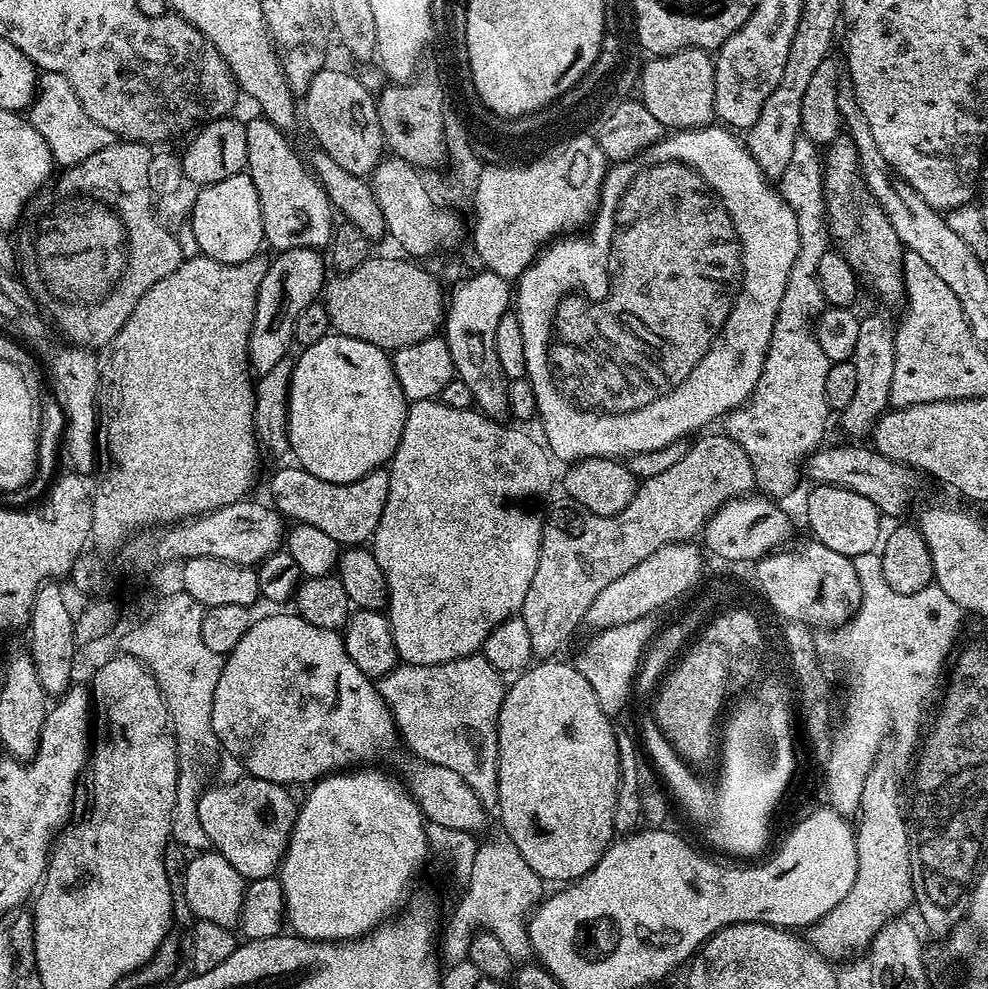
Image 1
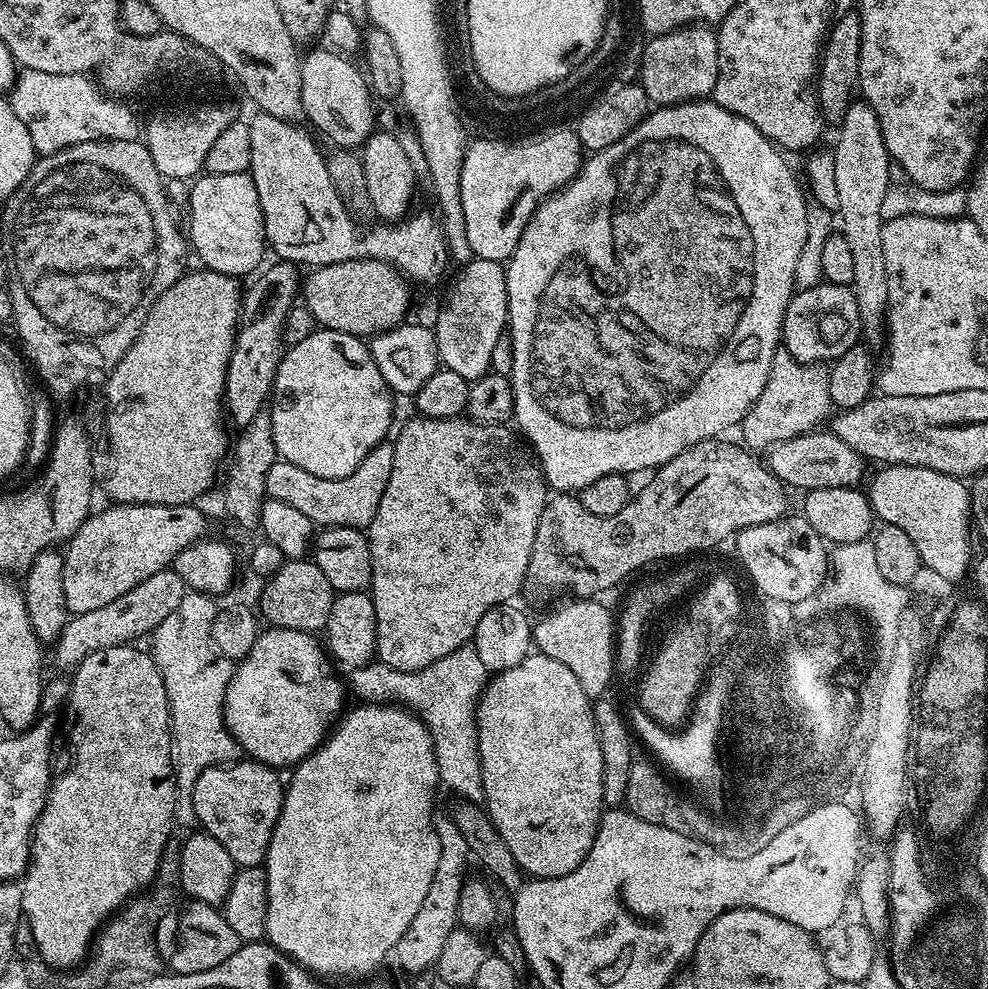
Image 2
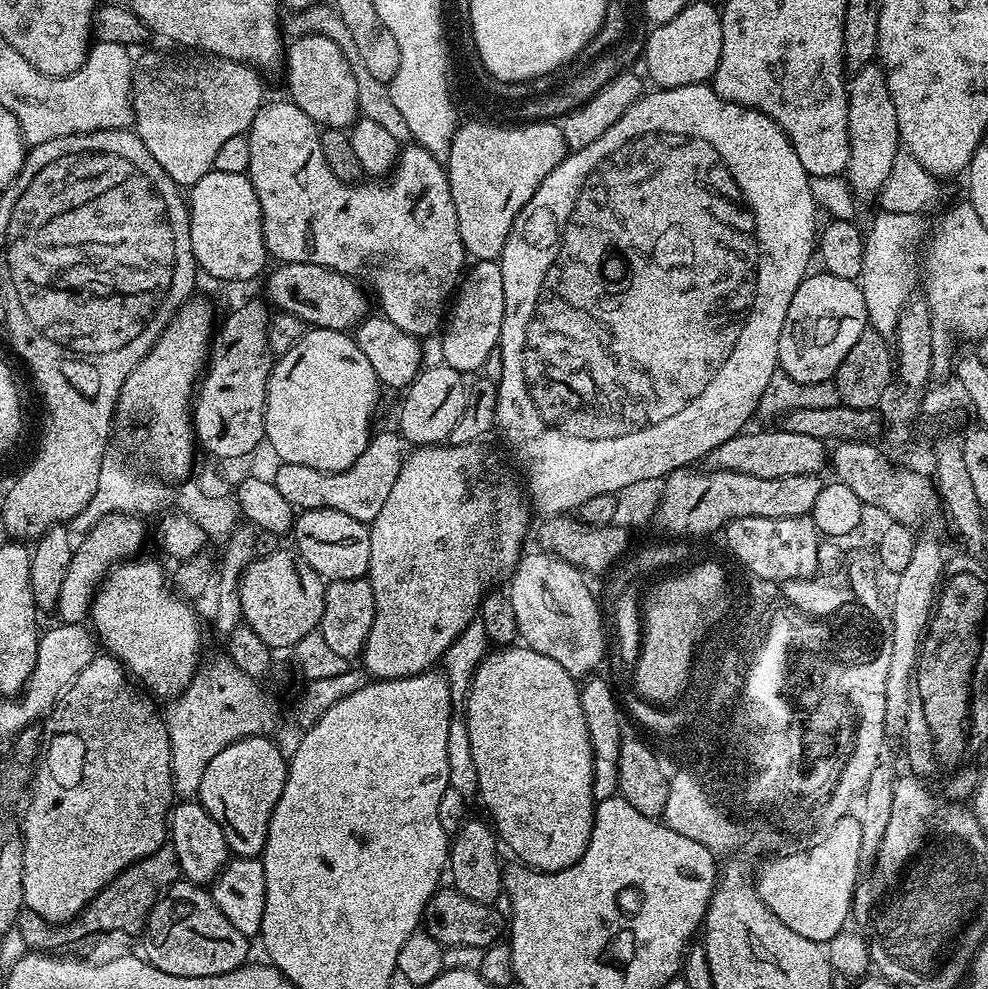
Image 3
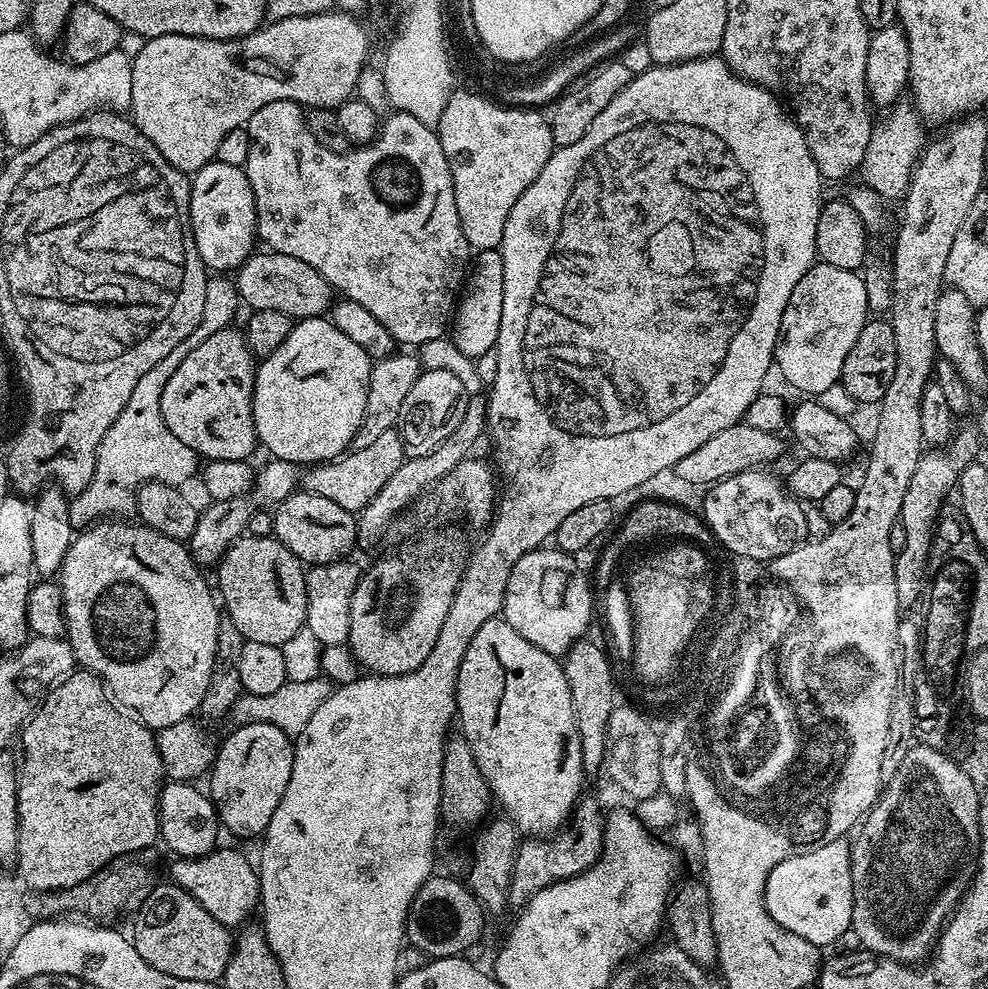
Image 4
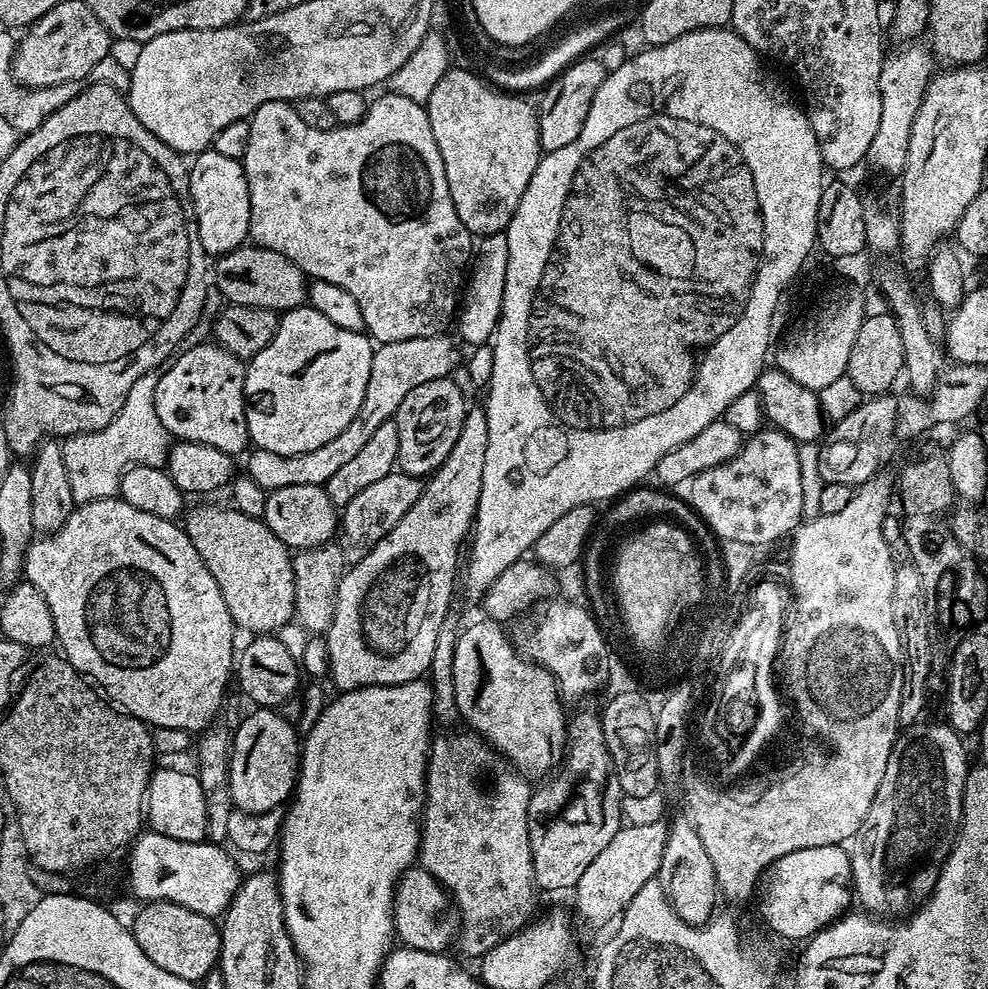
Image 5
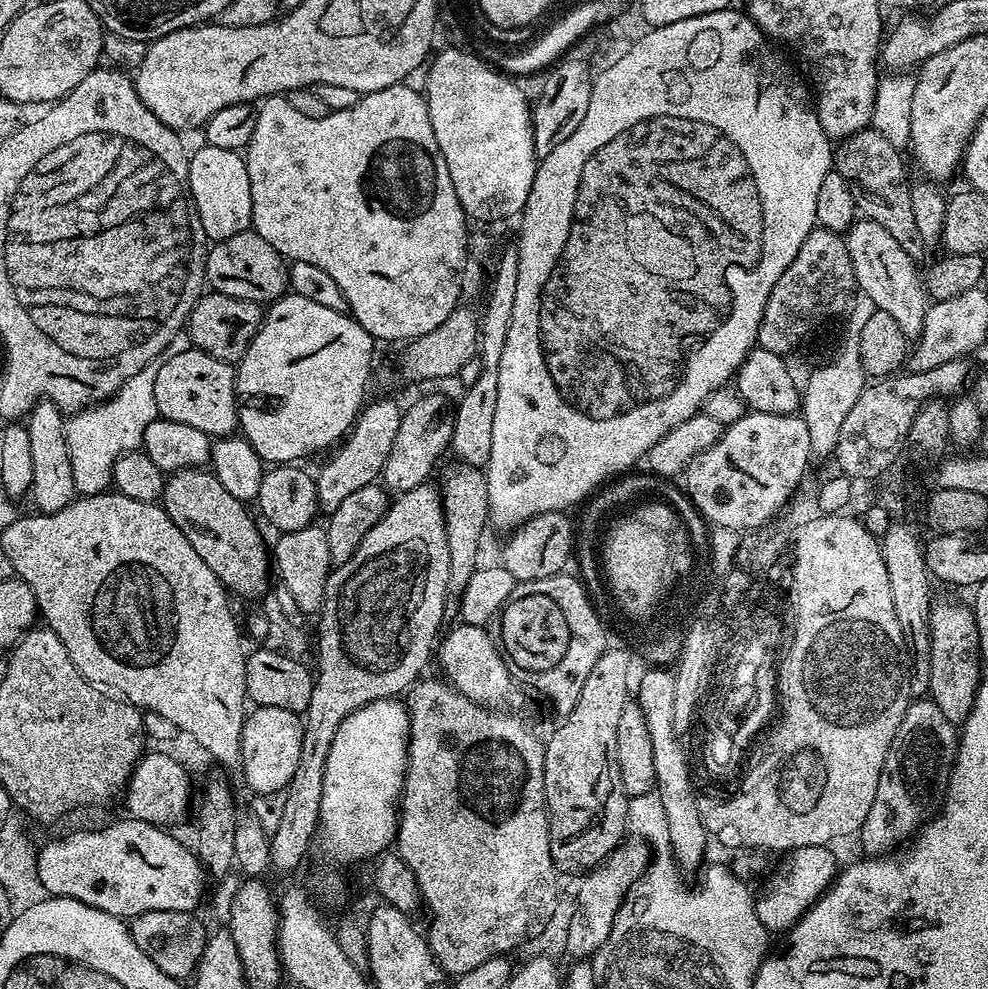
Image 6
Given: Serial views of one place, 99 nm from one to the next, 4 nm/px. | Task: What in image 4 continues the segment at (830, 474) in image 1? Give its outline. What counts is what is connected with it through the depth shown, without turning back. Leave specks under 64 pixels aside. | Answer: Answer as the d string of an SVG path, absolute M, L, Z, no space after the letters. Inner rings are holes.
M745 422L726 426L726 430L721 430L719 434L714 434L714 438L702 442L698 450L686 454L686 458L682 458L682 462L676 464L674 475L684 484L711 486L716 481L725 480L739 472L771 465L771 460L778 459L784 452L784 444L780 439L777 433L756 430Z

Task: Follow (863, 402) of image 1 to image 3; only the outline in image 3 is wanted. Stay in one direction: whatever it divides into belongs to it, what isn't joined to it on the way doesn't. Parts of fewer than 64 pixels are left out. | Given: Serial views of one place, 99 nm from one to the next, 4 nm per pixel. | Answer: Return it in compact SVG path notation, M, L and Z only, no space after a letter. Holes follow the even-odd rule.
M879 63L867 64L864 68L857 68L851 73L848 85L848 145L850 158L846 169L848 184L857 197L875 197L880 188L890 176L896 157L901 155L902 145L898 134L898 114L894 111L894 100L890 98L890 90L886 86L884 69Z

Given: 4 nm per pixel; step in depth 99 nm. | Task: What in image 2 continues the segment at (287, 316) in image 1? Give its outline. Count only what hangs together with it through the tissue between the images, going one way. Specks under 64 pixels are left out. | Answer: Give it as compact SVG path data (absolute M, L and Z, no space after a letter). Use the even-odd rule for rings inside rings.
M287 262L275 263L269 263L251 281L253 284L246 288L242 296L240 322L236 329L236 344L232 348L232 357L228 363L223 403L227 419L231 423L233 420L237 424L236 428L240 430L254 422L257 414L265 411L269 403L280 357L286 348L286 314L290 314L290 310L297 303L298 293L302 288L302 272L297 265Z

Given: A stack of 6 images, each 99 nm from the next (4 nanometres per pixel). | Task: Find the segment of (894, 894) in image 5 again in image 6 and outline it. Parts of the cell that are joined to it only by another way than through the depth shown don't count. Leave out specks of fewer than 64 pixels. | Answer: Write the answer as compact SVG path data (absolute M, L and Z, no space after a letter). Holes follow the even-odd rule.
M931 698L913 699L894 734L894 742L890 742L874 806L870 806L870 814L866 814L866 822L858 833L868 851L865 853L888 854L899 849L903 840L911 841L933 819L934 809L943 801L948 778L956 765L957 743L957 725L942 715L935 702Z

